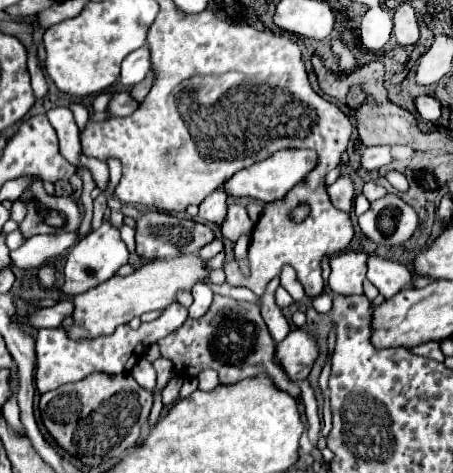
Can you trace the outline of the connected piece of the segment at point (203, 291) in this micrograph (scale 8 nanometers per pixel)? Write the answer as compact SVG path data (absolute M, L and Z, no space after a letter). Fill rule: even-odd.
M195 285L191 293L193 293L195 301L189 307L189 315L191 317L201 317L209 309L209 305L213 301L213 291L211 291L209 285Z

